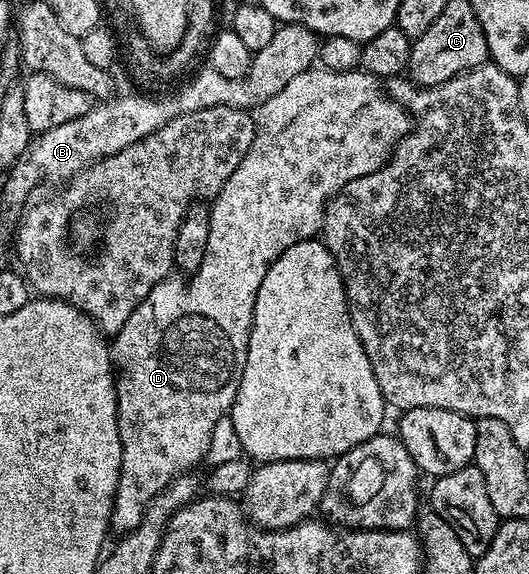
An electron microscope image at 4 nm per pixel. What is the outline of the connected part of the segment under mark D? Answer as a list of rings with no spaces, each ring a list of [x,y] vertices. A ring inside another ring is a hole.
[[[323,67],[307,69],[302,71],[302,75],[290,79],[290,83],[286,83],[286,87],[282,87],[282,91],[278,91],[278,95],[274,95],[274,99],[266,99],[266,103],[262,103],[255,110],[254,120],[256,134],[250,143],[250,151],[246,151],[242,163],[238,163],[238,167],[232,172],[230,179],[226,179],[222,191],[211,202],[208,214],[210,239],[206,243],[206,255],[202,259],[198,271],[191,274],[187,280],[180,275],[169,275],[159,281],[154,287],[154,291],[150,291],[150,295],[146,295],[146,299],[142,299],[142,303],[138,303],[138,307],[134,307],[134,311],[130,315],[130,319],[126,319],[122,331],[118,331],[111,338],[112,368],[116,374],[116,398],[118,399],[118,435],[122,439],[122,467],[118,475],[118,491],[114,495],[112,504],[110,529],[113,534],[123,535],[134,531],[134,527],[138,527],[144,522],[144,512],[148,504],[163,489],[168,488],[169,483],[175,477],[181,477],[182,474],[195,470],[195,465],[207,458],[210,451],[210,435],[214,432],[214,423],[218,423],[218,419],[229,416],[234,399],[238,395],[238,387],[242,383],[242,371],[246,367],[246,351],[252,330],[254,303],[258,295],[258,287],[262,287],[262,279],[266,279],[266,271],[270,271],[272,264],[287,249],[294,247],[294,243],[313,240],[319,234],[316,232],[324,225],[324,208],[328,205],[328,197],[335,198],[343,193],[345,187],[354,179],[358,179],[362,175],[370,175],[383,165],[388,164],[396,145],[414,128],[414,122],[407,108],[401,102],[388,96],[381,78],[363,71],[339,73]]]

